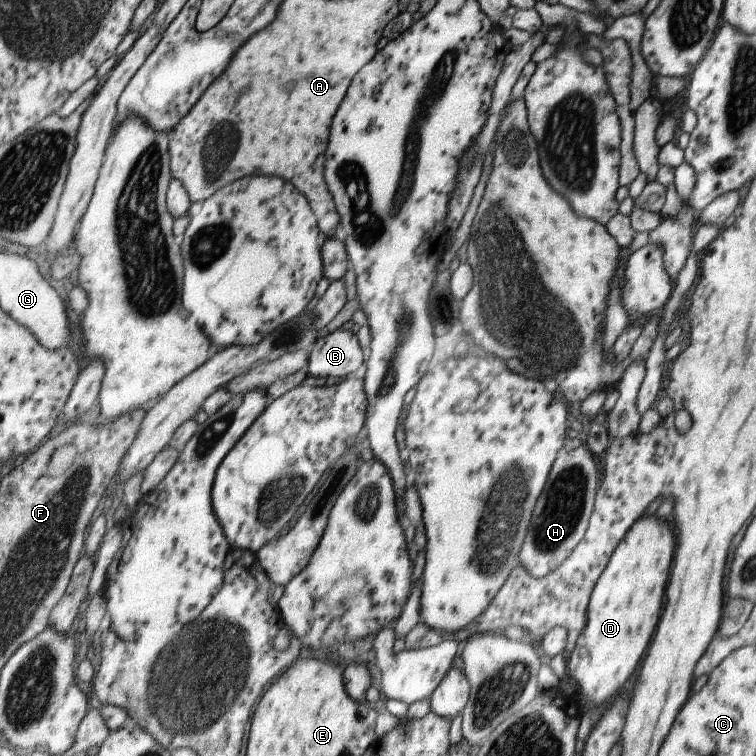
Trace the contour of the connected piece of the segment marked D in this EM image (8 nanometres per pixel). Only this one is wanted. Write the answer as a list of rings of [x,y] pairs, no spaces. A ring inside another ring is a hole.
[[[640,515],[639,518],[641,518],[641,522],[637,522],[637,526],[634,523],[627,536],[617,546],[608,568],[600,576],[596,589],[592,592],[592,600],[588,606],[588,625],[581,633],[567,663],[566,677],[575,683],[576,692],[581,693],[578,702],[583,710],[587,710],[589,704],[601,706],[601,704],[609,702],[615,694],[621,692],[621,688],[633,676],[633,670],[637,668],[637,664],[651,640],[651,634],[657,626],[657,620],[659,620],[663,588],[667,582],[667,572],[671,566],[675,542],[673,542],[669,524],[665,520],[659,520],[657,516]]]

